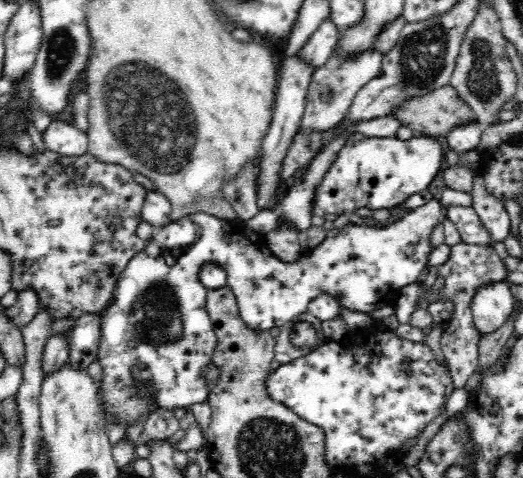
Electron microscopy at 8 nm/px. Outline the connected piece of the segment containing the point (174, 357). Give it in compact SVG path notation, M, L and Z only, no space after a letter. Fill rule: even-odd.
M432 199L427 202L420 209L416 209L414 212L402 217L400 221L393 222L392 225L385 227L369 227L367 225L346 225L341 229L334 228L327 231L324 240L312 250L300 255L298 259L282 259L278 258L276 254L270 250L269 244L266 238L261 232L253 231L248 226L240 224L240 221L234 219L232 221L222 220L216 216L206 214L204 212L198 212L195 214L189 214L183 216L178 221L168 222L165 227L157 229L154 233L154 238L147 241L147 247L142 250L142 253L138 253L125 268L122 277L119 278L117 282L117 290L114 293L113 300L110 304L99 312L102 316L102 330L99 351L97 354L97 360L101 368L103 369L102 382L99 384L101 389L101 402L105 403L105 411L109 414L110 420L117 419L119 423L123 425L124 422L129 422L132 425L137 419L143 414L149 414L149 401L154 399L156 403L156 408L166 408L172 410L172 408L189 408L193 404L199 402L205 402L208 398L210 392L206 391L208 385L206 381L202 379L202 366L206 366L212 358L214 348L216 348L216 334L214 333L214 326L210 321L208 316L207 305L207 288L202 284L199 279L198 270L204 262L217 262L219 268L222 272L222 281L225 282L233 290L235 297L237 298L238 314L239 318L246 323L249 329L254 331L269 330L271 328L279 328L286 330L288 324L297 318L299 314L305 313L307 311L309 302L312 302L318 295L328 294L333 296L334 299L338 298L339 303L342 308L346 306L348 310L352 312L364 312L364 314L369 314L375 309L384 308L384 306L393 305L393 301L396 298L398 292L408 284L416 282L423 273L424 266L429 260L429 254L431 253L432 246L430 245L430 236L432 236L432 230L438 226L438 222L444 219L445 212L440 201ZM133 366L140 367L144 371L150 374L150 378L146 382L147 387L144 396L138 396L138 381L133 378L131 374L131 369Z

